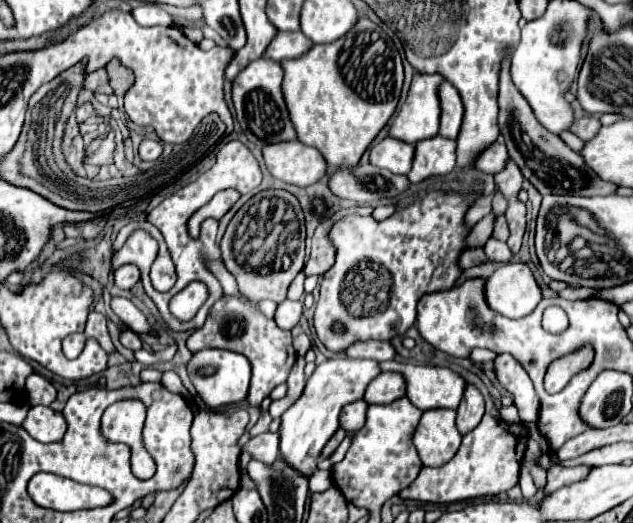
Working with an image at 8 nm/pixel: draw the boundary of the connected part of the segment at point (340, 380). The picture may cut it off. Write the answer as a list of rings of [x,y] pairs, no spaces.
[[[326,360],[316,366],[314,374],[308,378],[304,394],[282,414],[280,424],[280,458],[302,476],[310,478],[318,470],[318,458],[326,442],[338,430],[338,416],[344,404],[356,402],[364,396],[366,386],[378,376],[378,362],[372,360]]]

